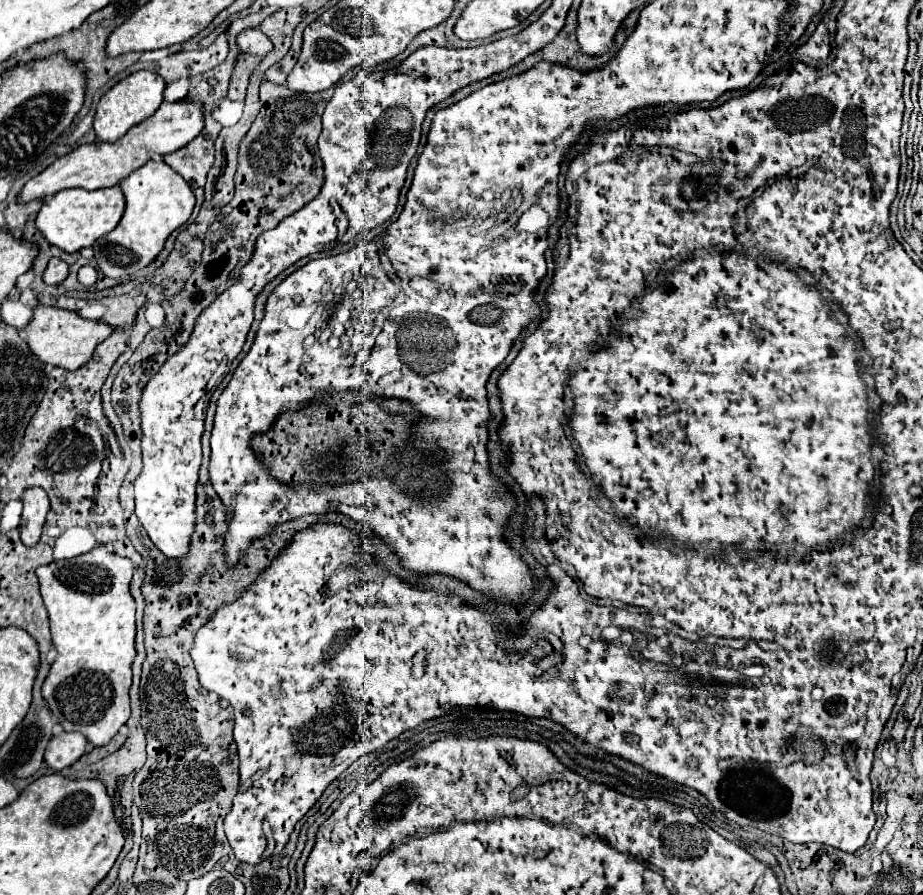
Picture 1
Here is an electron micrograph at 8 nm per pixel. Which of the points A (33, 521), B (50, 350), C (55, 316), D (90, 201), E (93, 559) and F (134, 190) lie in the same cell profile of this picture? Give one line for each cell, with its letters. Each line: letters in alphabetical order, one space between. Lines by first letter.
A
B C
D
E
F

